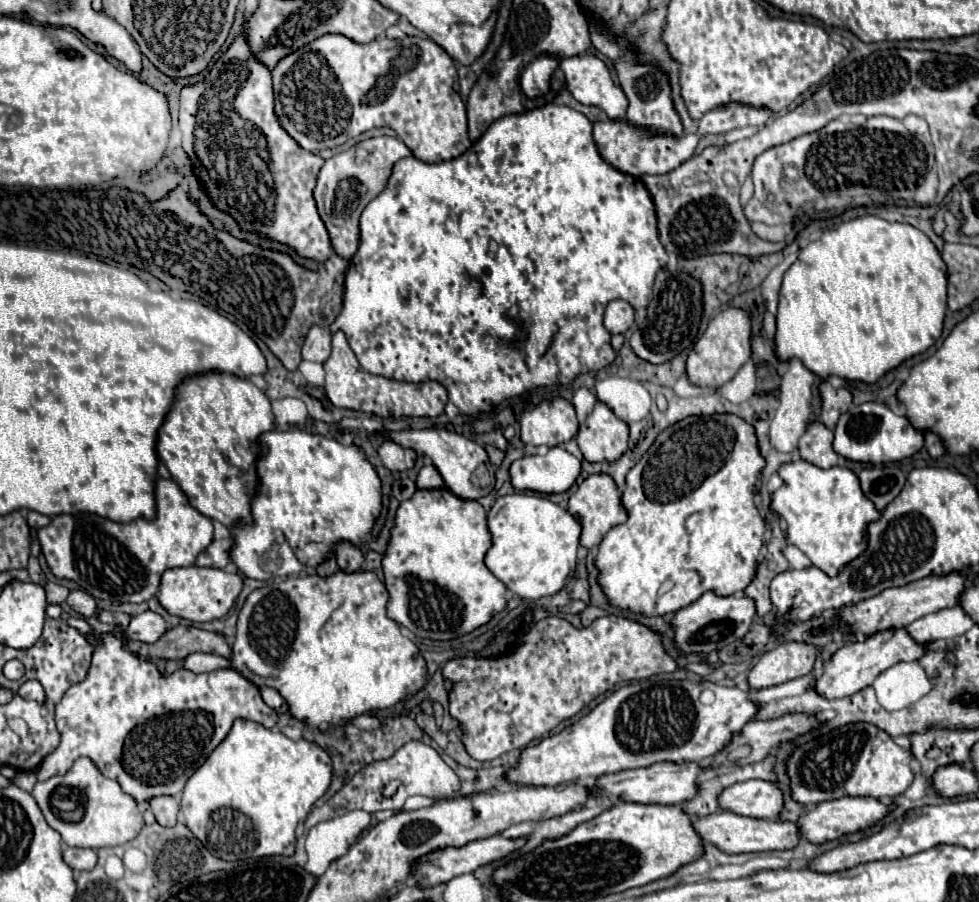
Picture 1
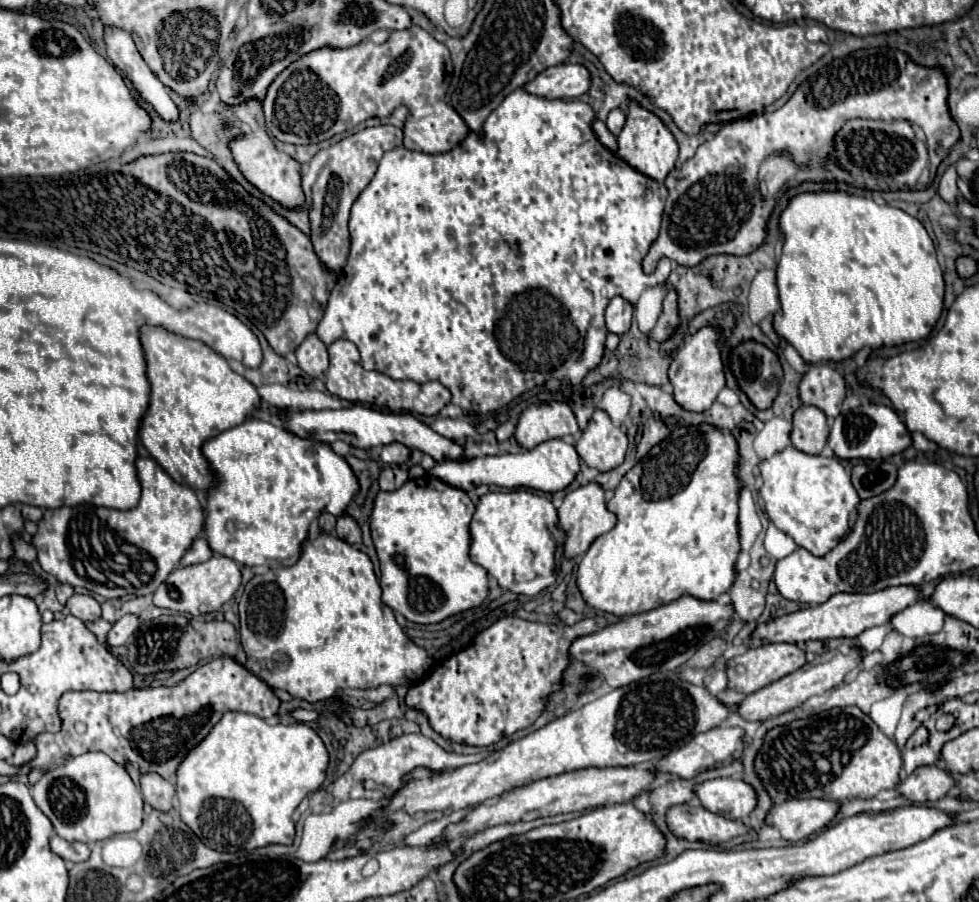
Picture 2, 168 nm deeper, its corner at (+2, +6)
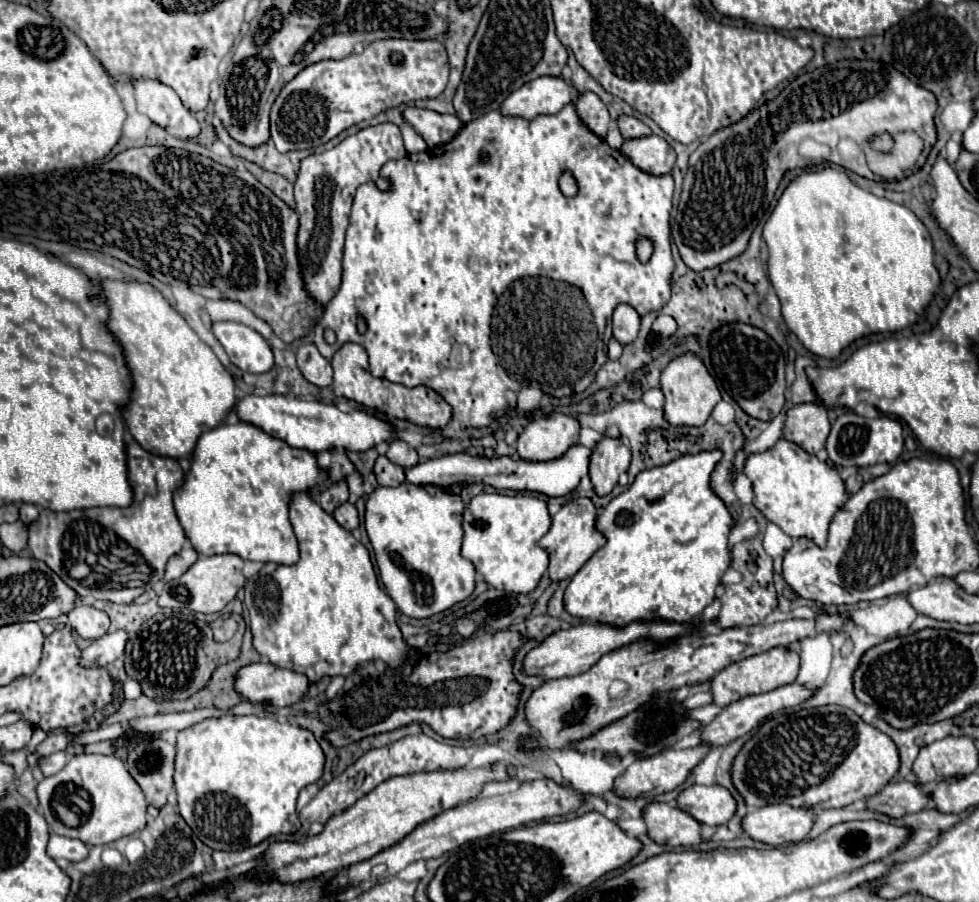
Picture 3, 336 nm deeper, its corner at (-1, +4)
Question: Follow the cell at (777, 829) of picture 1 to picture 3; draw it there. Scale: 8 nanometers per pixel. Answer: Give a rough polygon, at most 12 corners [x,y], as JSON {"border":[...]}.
{"border":[[648,804],[648,836],[696,846],[704,826],[674,804]]}

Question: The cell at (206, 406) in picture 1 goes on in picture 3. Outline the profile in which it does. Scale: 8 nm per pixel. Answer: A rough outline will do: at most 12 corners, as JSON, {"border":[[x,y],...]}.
{"border":[[102,280],[134,390],[124,422],[192,460],[238,402],[212,348],[150,284]]}

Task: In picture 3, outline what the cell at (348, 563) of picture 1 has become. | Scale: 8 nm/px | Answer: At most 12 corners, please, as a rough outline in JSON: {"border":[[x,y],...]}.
{"border":[[350,502],[334,512],[334,520],[346,528],[358,528],[358,512]]}

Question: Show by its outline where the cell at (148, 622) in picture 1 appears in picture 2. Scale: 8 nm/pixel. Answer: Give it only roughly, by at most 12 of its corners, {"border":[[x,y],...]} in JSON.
{"border":[[123,616],[107,634],[111,648],[123,644],[135,634],[139,618]]}

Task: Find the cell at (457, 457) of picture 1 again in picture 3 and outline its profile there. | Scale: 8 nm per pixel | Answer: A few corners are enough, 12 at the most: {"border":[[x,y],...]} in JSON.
{"border":[[250,394],[240,420],[292,448],[364,452],[396,428],[364,410]]}

